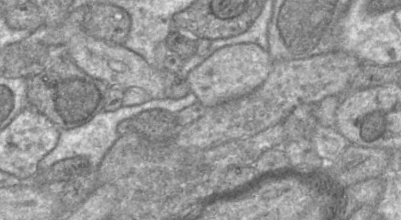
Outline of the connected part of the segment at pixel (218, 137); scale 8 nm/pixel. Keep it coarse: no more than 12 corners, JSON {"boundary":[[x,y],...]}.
{"boundary":[[339,50],[275,61],[248,95],[207,107],[176,141],[256,135],[346,94],[363,63]]}

